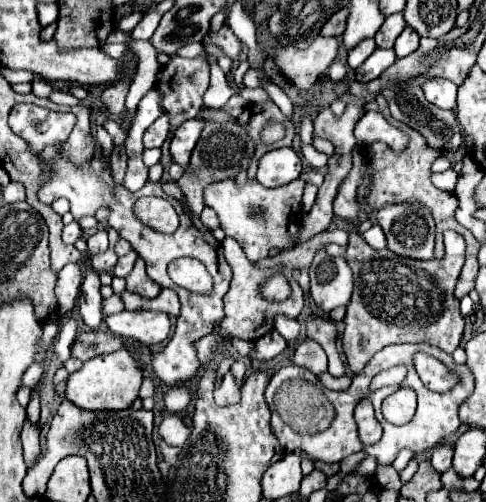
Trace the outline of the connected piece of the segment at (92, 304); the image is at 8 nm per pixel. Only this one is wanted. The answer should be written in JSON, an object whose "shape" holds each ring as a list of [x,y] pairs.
{"shape":[[[94,269],[86,271],[86,277],[82,281],[82,295],[78,299],[82,319],[88,327],[98,329],[102,323],[102,297],[100,297],[100,277]]]}

